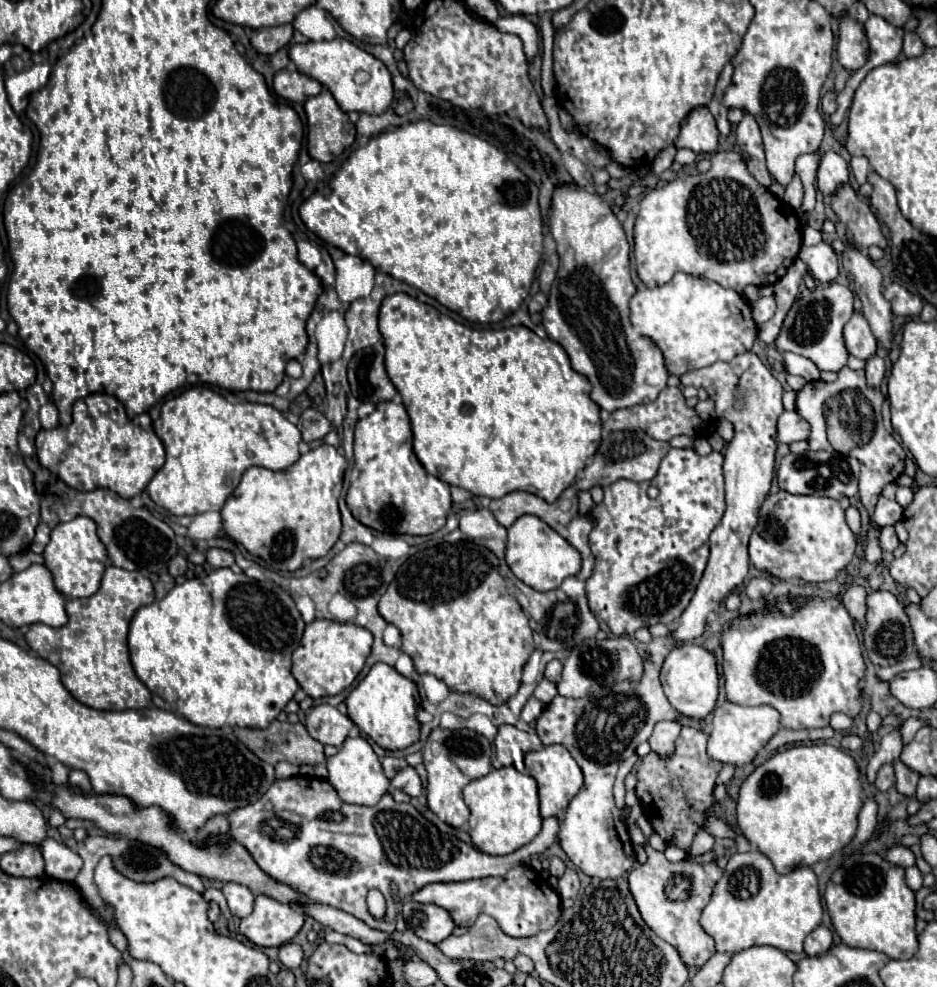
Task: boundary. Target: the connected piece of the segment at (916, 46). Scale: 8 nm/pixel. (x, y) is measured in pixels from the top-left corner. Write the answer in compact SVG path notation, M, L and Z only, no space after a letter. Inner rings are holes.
M906 33L902 49L904 49L906 57L918 57L920 55L920 39L914 33Z

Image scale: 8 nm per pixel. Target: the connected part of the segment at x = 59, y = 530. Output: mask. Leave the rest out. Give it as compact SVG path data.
M76 517L68 523L58 523L50 533L50 543L44 549L46 567L54 577L56 589L66 599L90 597L100 589L100 581L104 569L108 567L108 553L104 551L104 543L100 543L96 533L96 523L88 517Z

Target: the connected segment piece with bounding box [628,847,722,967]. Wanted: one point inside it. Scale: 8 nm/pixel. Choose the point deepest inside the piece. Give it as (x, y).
(670, 896)

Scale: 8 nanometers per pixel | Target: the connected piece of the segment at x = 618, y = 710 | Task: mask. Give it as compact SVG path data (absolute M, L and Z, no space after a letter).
M646 661L644 675L636 683L626 679L624 683L614 683L612 687L606 687L600 693L596 693L592 697L582 697L582 699L566 699L566 697L558 695L536 719L536 731L538 731L540 741L544 745L562 743L570 751L570 755L576 759L576 763L580 765L580 769L584 773L584 787L572 799L566 815L562 817L562 827L560 827L558 837L560 837L560 845L566 851L566 855L570 857L570 861L588 877L618 879L626 869L632 869L632 865L636 861L632 841L628 835L628 827L622 819L624 811L616 809L616 805L614 805L612 785L614 785L614 777L618 771L618 763L622 763L624 759L634 755L636 747L642 741L648 741L654 725L664 719L678 719L678 711L668 703L658 675L660 675L660 669L652 661Z

